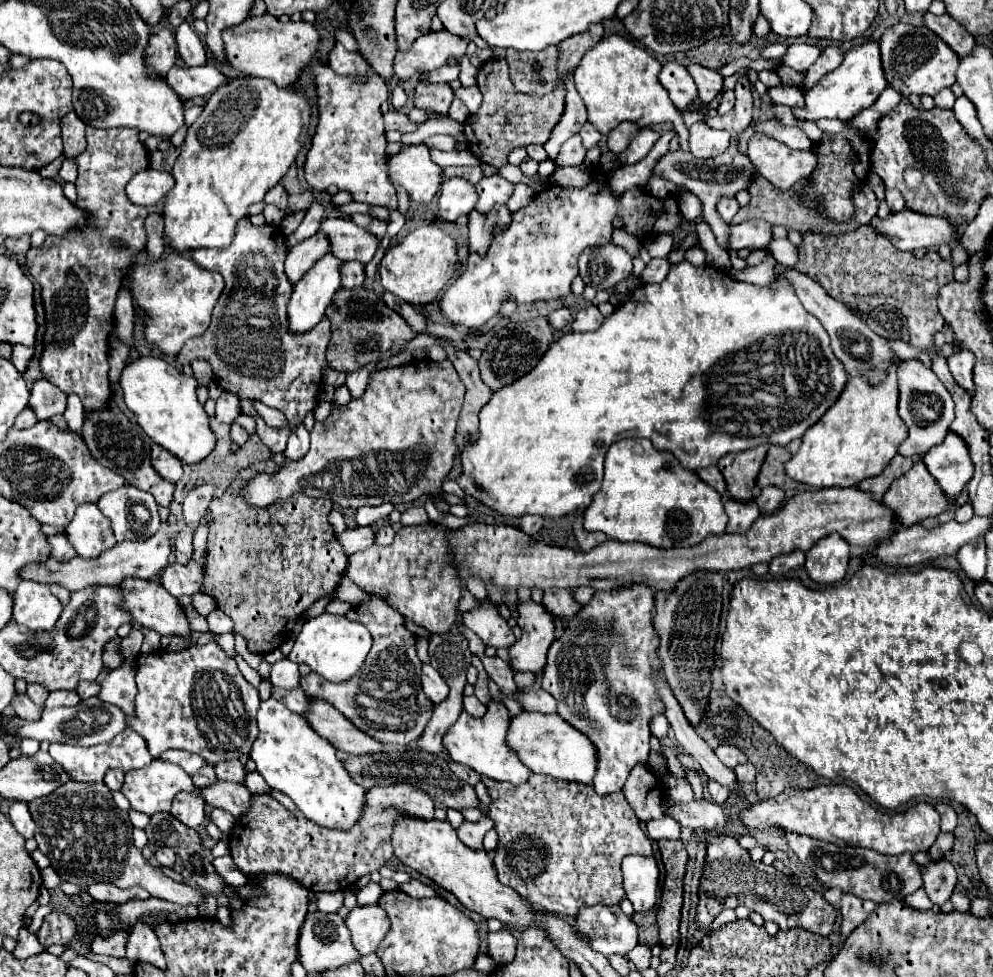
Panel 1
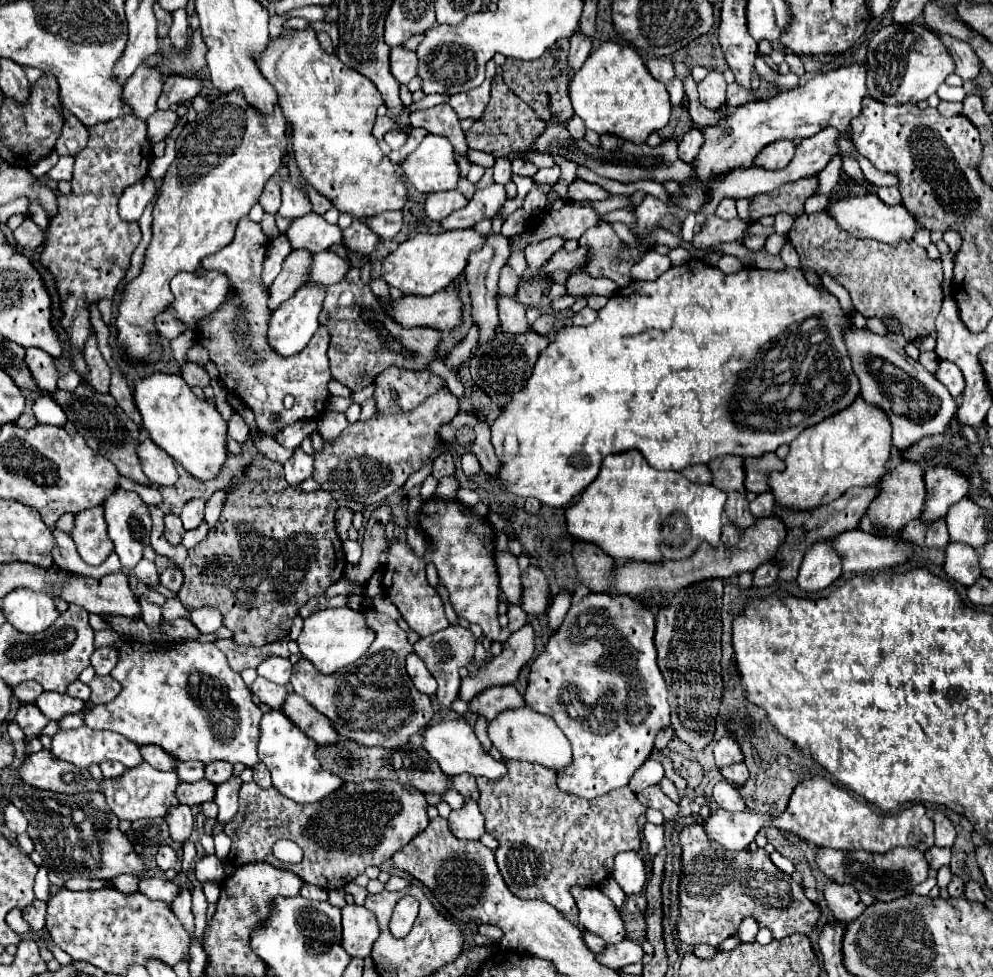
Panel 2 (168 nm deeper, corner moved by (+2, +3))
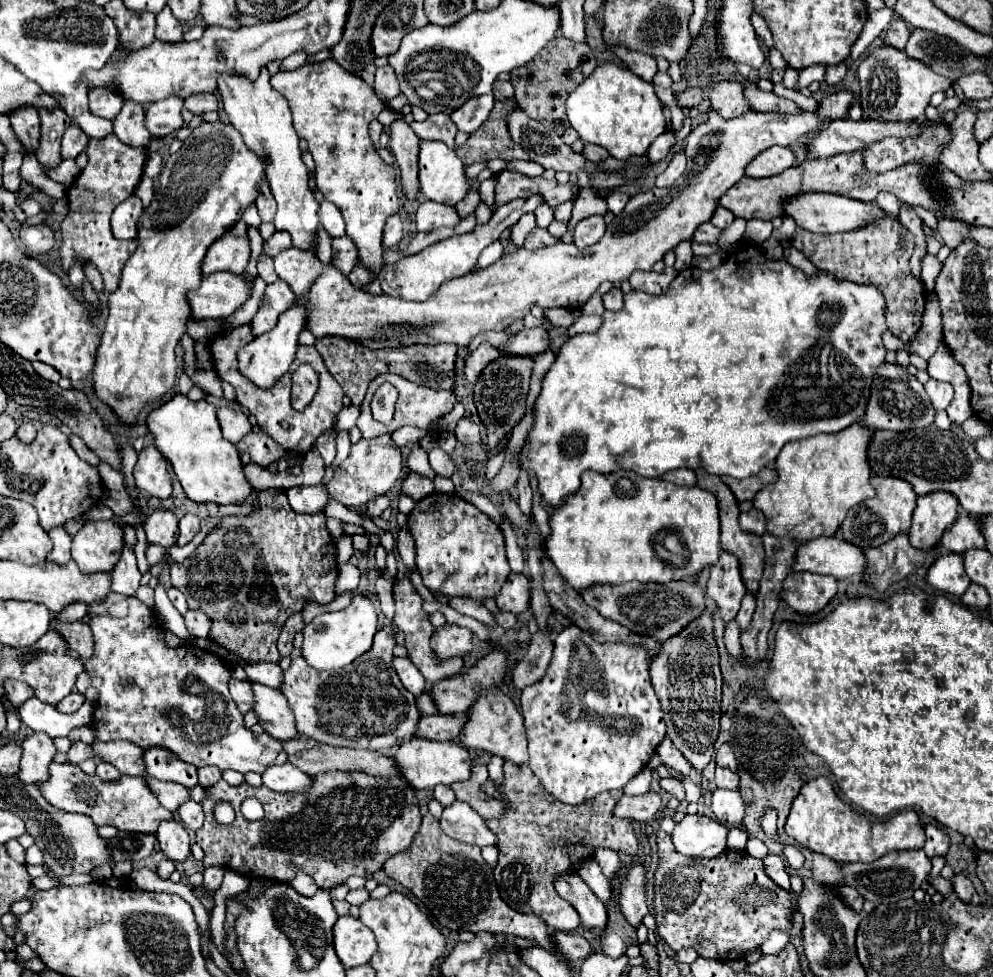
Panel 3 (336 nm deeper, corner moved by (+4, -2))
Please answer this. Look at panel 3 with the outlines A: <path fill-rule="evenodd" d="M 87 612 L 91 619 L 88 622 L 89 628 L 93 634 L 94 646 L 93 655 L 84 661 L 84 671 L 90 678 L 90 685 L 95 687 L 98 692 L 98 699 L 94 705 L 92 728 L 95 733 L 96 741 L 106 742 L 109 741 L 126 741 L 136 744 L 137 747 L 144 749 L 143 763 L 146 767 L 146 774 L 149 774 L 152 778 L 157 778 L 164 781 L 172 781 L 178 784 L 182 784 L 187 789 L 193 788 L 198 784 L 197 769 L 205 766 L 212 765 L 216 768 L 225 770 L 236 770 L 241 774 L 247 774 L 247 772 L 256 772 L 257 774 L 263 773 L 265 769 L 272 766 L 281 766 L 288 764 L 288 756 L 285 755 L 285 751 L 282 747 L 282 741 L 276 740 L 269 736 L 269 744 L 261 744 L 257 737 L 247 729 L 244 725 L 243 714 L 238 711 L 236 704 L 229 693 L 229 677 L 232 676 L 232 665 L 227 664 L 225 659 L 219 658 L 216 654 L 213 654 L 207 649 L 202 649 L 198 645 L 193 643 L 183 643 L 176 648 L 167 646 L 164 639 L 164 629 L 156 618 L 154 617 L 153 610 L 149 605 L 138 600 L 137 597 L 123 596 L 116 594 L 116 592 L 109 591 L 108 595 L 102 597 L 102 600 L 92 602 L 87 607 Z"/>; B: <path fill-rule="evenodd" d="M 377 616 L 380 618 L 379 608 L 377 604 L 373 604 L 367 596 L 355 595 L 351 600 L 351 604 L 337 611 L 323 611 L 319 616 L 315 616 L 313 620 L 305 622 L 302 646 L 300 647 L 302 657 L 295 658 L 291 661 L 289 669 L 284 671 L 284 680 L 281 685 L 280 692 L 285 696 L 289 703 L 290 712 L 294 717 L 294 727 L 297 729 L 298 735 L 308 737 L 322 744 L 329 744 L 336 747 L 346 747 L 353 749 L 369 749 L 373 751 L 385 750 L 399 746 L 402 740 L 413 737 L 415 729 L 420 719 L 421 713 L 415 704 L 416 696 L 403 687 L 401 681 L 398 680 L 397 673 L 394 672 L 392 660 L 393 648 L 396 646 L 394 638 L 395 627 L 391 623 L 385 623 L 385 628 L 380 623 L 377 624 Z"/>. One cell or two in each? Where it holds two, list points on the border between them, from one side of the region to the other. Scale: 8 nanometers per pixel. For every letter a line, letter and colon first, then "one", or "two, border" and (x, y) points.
A: two, border (144, 749), (150, 746), (165, 747), (196, 769)
B: two, border (379, 625), (370, 648), (346, 666), (337, 669), (316, 669), (302, 656)

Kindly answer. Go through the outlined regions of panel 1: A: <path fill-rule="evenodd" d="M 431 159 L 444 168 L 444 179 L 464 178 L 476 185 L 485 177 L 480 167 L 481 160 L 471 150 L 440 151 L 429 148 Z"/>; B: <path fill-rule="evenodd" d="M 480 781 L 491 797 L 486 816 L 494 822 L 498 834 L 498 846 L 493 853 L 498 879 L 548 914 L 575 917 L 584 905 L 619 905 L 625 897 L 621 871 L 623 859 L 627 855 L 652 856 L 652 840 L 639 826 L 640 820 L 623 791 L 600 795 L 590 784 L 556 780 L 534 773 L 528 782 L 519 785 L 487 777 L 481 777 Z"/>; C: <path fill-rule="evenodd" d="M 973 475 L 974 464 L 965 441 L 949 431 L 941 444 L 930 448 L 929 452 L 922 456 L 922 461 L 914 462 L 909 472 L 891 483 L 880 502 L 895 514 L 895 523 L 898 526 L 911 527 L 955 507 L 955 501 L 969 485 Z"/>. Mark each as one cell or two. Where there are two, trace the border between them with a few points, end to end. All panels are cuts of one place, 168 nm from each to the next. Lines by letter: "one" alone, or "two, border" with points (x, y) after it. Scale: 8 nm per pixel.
A: two, border (479, 165), (446, 166), (444, 168)
B: one
C: two, border (922, 460), (942, 493), (954, 502)

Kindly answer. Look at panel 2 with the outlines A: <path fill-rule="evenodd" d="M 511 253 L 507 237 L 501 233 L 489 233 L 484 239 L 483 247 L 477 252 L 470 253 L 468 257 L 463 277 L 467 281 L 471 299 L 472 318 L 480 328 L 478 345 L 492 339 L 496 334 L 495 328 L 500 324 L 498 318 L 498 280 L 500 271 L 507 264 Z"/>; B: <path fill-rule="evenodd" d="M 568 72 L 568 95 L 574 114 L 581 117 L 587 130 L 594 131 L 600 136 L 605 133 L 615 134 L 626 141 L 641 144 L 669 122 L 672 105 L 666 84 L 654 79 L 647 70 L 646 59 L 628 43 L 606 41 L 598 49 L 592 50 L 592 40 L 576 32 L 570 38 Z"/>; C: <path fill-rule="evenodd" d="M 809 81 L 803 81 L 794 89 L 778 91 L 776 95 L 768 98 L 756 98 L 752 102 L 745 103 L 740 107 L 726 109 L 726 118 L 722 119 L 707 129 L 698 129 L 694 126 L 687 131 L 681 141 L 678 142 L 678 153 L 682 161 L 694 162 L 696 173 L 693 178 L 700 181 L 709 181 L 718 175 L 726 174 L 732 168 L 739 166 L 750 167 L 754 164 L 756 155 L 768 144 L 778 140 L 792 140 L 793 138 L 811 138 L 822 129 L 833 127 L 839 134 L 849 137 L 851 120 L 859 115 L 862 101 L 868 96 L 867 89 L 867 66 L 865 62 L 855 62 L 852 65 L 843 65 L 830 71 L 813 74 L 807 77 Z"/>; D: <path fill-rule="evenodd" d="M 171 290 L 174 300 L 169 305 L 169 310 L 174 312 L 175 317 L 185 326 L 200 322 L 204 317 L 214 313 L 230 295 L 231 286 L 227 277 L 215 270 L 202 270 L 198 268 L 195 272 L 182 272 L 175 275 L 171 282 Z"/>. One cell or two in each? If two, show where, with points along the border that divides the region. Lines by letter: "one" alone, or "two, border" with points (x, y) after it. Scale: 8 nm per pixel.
A: one
B: two, border (592, 50), (573, 74), (570, 82)
C: two, border (702, 130), (703, 141), (694, 156), (694, 161)
D: one

